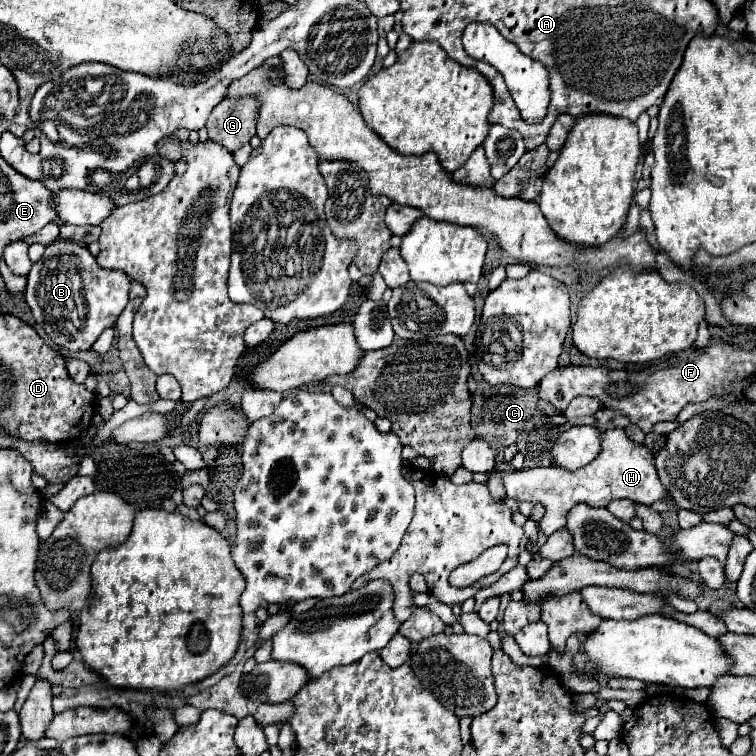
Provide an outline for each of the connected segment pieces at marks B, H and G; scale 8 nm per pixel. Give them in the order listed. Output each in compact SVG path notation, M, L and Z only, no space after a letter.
M57 242L45 248L39 262L33 264L27 276L25 300L35 322L59 348L71 352L89 350L105 328L115 326L119 314L129 302L129 282L125 272L99 268L91 252L77 244Z
M611 428L603 432L599 456L575 472L565 472L557 466L547 466L547 468L531 468L525 472L503 472L501 476L509 498L525 500L533 504L539 502L545 506L545 514L539 520L539 530L545 536L551 536L553 532L561 530L565 526L567 512L581 502L593 508L605 508L609 506L611 500L627 498L637 504L651 506L667 496L663 484L659 482L653 464L653 454L645 446L631 442L623 432L623 428Z
M223 100L217 104L207 120L209 138L229 152L249 144L255 136L257 124L257 100Z

